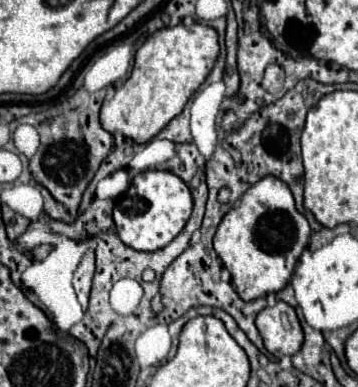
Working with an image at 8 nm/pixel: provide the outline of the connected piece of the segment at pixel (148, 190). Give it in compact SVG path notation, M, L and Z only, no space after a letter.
M143 171L139 173L129 189L115 199L113 221L119 239L137 251L157 251L169 245L185 227L191 217L193 199L189 187L171 171Z

